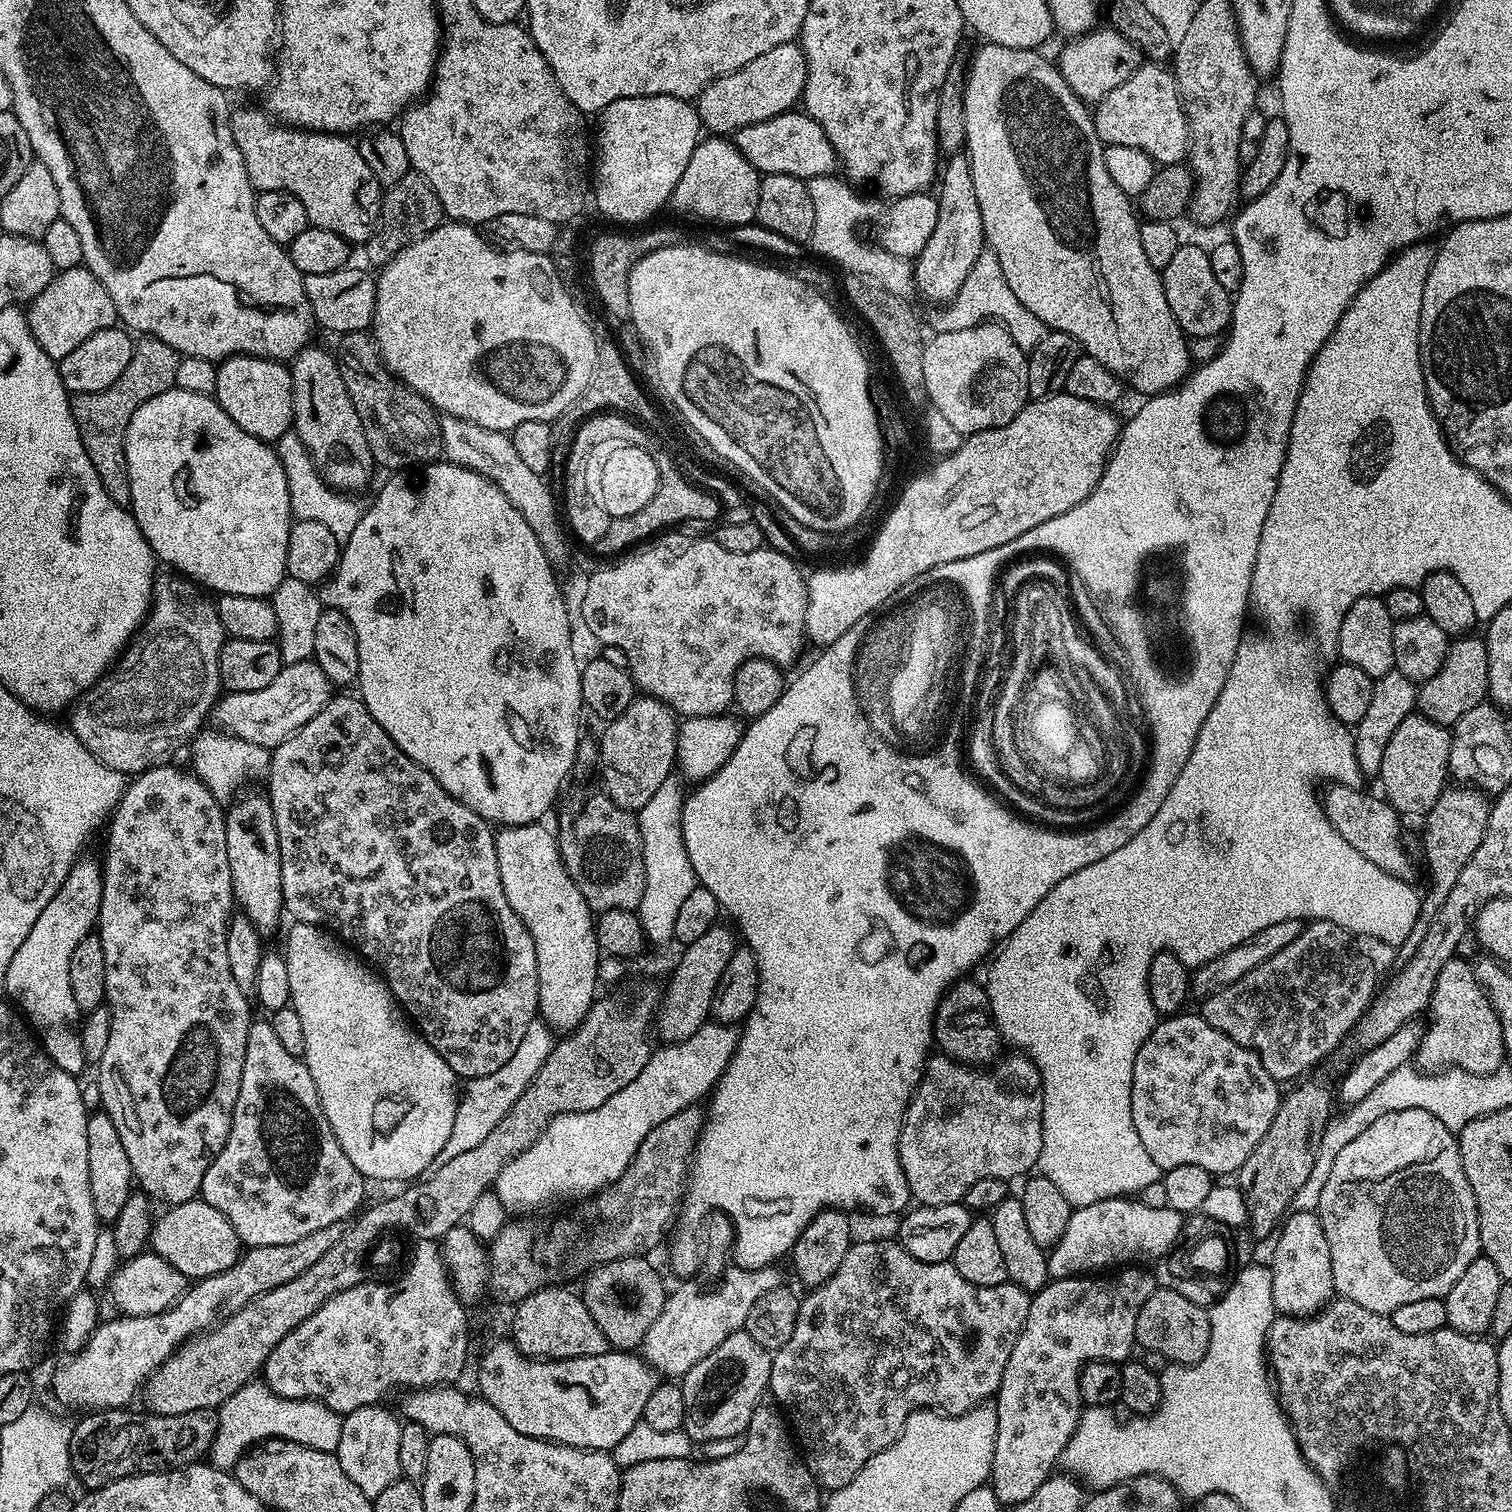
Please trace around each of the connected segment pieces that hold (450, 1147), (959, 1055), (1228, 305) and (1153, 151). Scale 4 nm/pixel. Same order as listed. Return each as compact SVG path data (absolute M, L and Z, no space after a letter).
M514 1050L506 1066L498 1066L494 1074L486 1074L482 1078L474 1078L463 1085L462 1095L456 1101L456 1113L454 1114L454 1126L450 1130L450 1138L446 1138L446 1146L436 1156L436 1164L442 1165L450 1162L458 1154L466 1154L466 1150L478 1146L490 1135L490 1130L506 1118L506 1114L522 1098L522 1094L530 1086L530 1082L536 1076L534 1070L542 1070L542 1058L548 1056L536 1056L536 1064L528 1064L528 1072L520 1072L520 1051Z
M972 978L957 980L940 1000L932 1027L934 1044L943 1055L960 1064L988 1066L1001 1055L1002 1037L996 1029L996 1023L992 1021L987 987L968 979Z
M1181 243L1162 271L1162 279L1166 302L1170 302L1170 310L1185 336L1220 336L1231 325L1233 297L1214 279L1214 269L1205 249L1196 244Z
M1155 62L1141 63L1122 86L1110 90L1094 108L1096 133L1107 146L1134 146L1142 154L1150 154L1157 165L1179 164L1187 157L1190 137L1188 119L1180 105L1176 77L1167 67Z

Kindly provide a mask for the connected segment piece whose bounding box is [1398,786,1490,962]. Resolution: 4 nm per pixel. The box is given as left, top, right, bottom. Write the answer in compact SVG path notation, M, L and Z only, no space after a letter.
M1475 786L1445 787L1444 792L1429 810L1424 824L1424 856L1432 870L1432 889L1423 897L1420 913L1414 922L1412 935L1399 945L1400 960L1407 961L1422 946L1422 938L1426 938L1426 930L1436 921L1440 907L1446 902L1450 890L1458 882L1458 874L1462 874L1462 866L1470 862L1474 850L1478 850L1478 842L1482 842L1482 834L1486 834L1490 800L1485 793Z

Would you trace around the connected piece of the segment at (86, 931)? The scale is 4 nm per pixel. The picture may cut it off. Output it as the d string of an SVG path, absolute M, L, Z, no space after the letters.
M77 859L58 894L38 914L34 930L26 934L26 942L18 946L14 958L10 958L10 966L6 966L6 982L2 986L3 991L8 991L7 999L26 1017L45 1054L59 1068L73 1074L80 1074L86 1061L79 1033L82 1014L78 1002L74 1002L74 990L70 990L70 954L97 927L104 881L101 865L84 859Z

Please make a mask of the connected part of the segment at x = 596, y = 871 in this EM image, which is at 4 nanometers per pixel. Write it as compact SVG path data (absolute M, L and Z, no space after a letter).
M607 794L588 796L584 805L573 814L572 820L564 820L558 827L560 857L564 860L570 878L582 890L582 898L592 907L593 913L610 910L639 909L644 889L644 859L642 858L642 838L635 815L618 806Z

